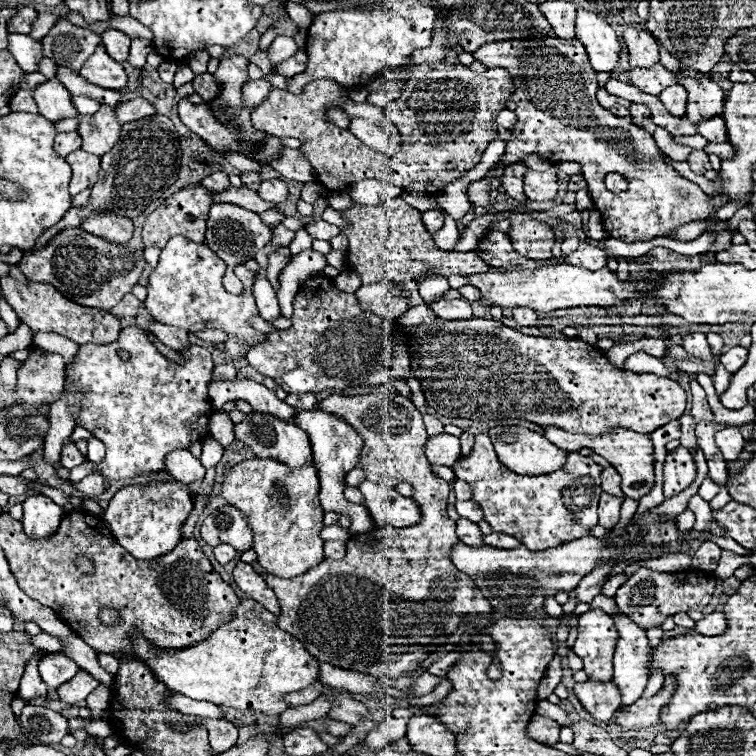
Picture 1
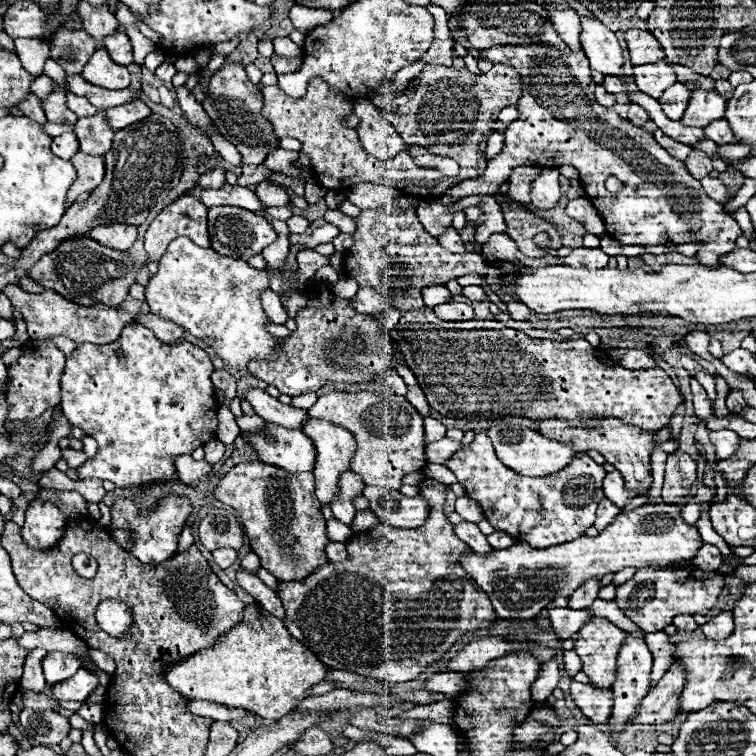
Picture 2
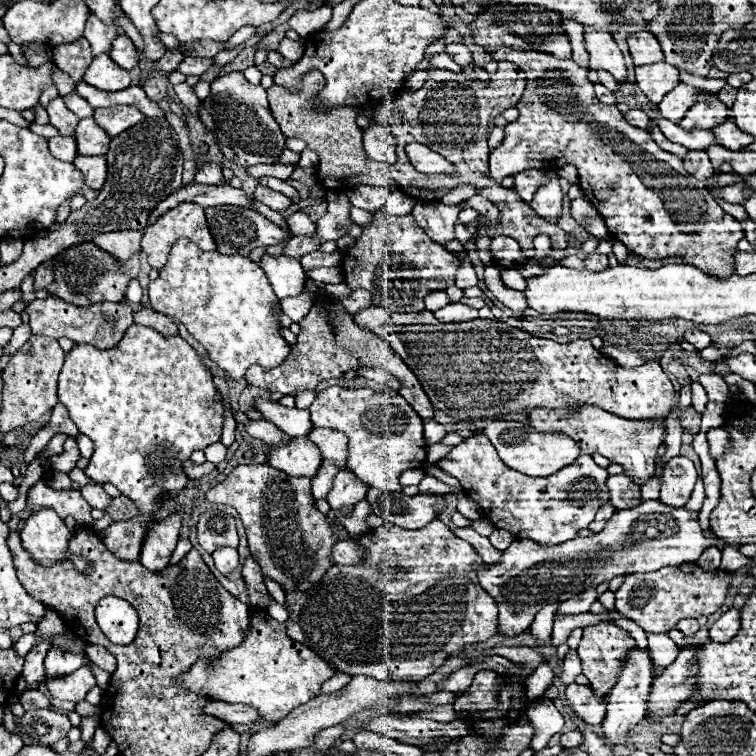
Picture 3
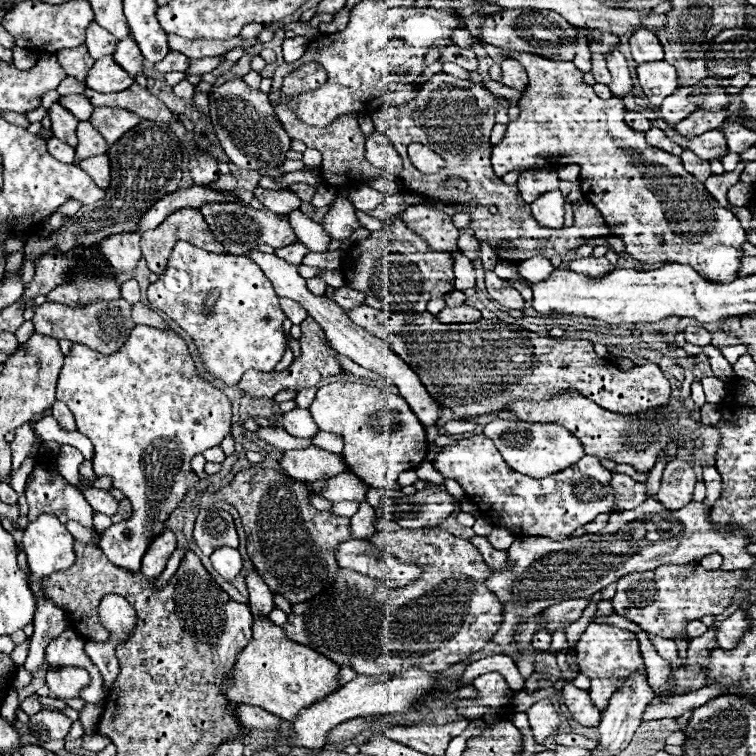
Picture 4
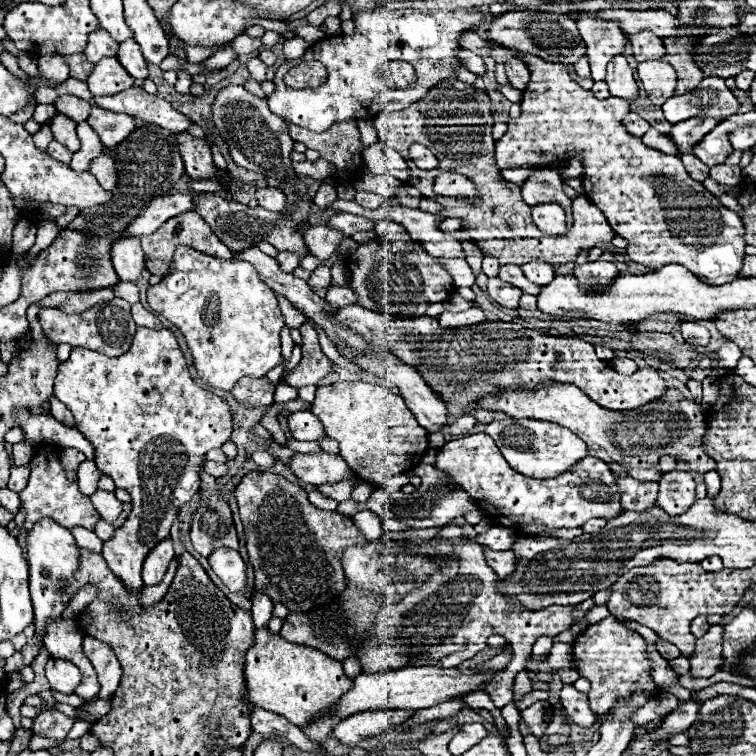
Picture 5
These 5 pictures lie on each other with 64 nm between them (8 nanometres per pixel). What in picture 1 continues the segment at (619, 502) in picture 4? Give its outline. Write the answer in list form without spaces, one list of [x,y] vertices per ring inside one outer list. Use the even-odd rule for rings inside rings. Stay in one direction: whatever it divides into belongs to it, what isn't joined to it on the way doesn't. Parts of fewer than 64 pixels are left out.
[[[612,466],[602,472],[602,490],[608,492],[610,496],[620,496],[622,500],[626,498],[622,488],[620,488],[620,474]]]

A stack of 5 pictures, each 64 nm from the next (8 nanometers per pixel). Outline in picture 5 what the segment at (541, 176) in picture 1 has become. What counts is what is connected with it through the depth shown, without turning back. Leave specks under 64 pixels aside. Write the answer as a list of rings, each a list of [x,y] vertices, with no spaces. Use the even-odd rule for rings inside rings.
[[[538,204],[532,206],[534,224],[548,236],[562,236],[566,232],[564,210],[558,204]]]

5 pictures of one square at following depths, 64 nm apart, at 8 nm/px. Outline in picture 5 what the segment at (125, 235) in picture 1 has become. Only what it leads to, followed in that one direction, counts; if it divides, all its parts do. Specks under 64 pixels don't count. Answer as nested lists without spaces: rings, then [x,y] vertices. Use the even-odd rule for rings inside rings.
[[[124,238],[112,246],[112,262],[120,282],[138,282],[144,270],[144,252],[138,238]]]

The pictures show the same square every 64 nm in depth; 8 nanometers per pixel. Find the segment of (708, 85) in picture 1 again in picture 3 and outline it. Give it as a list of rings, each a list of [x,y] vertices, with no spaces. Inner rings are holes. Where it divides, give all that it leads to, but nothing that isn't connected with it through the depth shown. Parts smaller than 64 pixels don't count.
[[[720,100],[710,102],[698,102],[694,104],[686,116],[680,120],[680,128],[692,132],[692,130],[712,130],[718,124],[722,124],[728,118],[728,108]]]

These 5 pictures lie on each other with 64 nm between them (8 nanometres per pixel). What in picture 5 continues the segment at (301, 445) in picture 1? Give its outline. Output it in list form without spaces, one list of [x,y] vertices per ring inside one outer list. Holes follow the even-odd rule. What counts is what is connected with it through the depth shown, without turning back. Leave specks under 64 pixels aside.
[[[326,452],[314,454],[314,456],[308,456],[308,454],[294,456],[290,462],[290,470],[294,476],[298,476],[300,480],[316,488],[324,484],[346,482],[354,476],[348,464],[340,456],[330,456]]]

